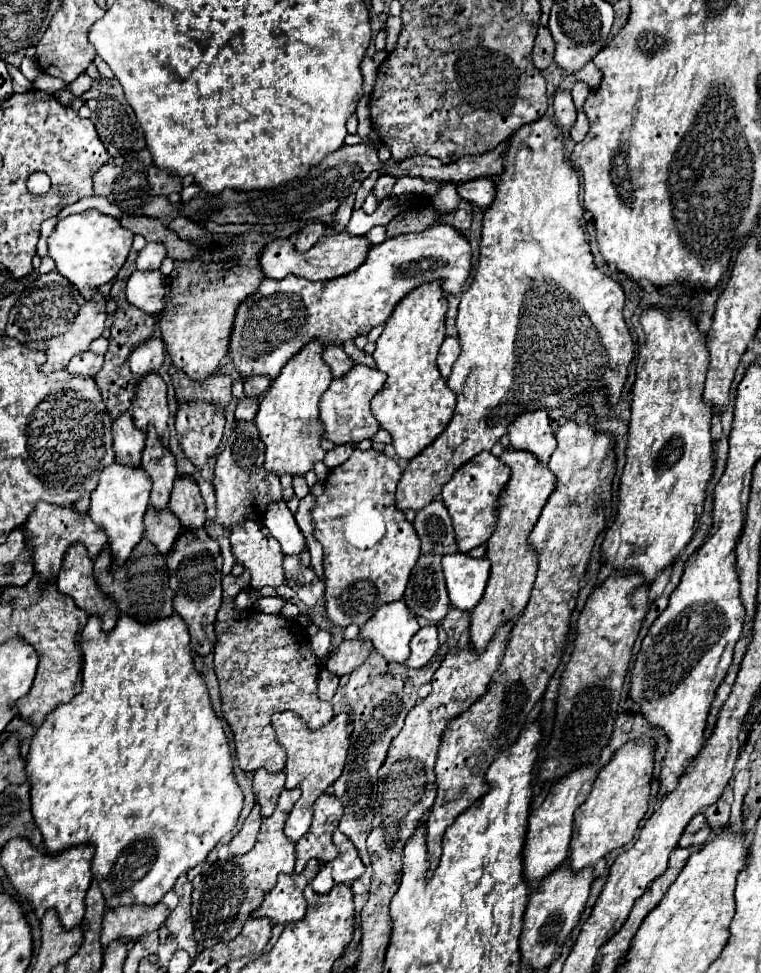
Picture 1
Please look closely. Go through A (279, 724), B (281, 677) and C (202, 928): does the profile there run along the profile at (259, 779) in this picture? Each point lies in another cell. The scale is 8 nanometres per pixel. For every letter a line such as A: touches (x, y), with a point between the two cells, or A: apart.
A: touches (285, 779)
B: touches (267, 771)
C: touches (275, 806)

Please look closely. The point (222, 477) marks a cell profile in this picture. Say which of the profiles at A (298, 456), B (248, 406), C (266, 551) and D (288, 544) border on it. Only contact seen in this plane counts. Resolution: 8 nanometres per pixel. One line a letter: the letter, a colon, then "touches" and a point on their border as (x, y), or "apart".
A: touches (264, 452)
B: touches (245, 421)
C: touches (245, 521)
D: touches (268, 506)

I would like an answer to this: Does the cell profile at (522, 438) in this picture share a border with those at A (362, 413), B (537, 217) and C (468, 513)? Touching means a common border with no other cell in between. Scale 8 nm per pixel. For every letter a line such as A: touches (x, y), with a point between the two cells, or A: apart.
A: apart
B: touches (525, 413)
C: apart

